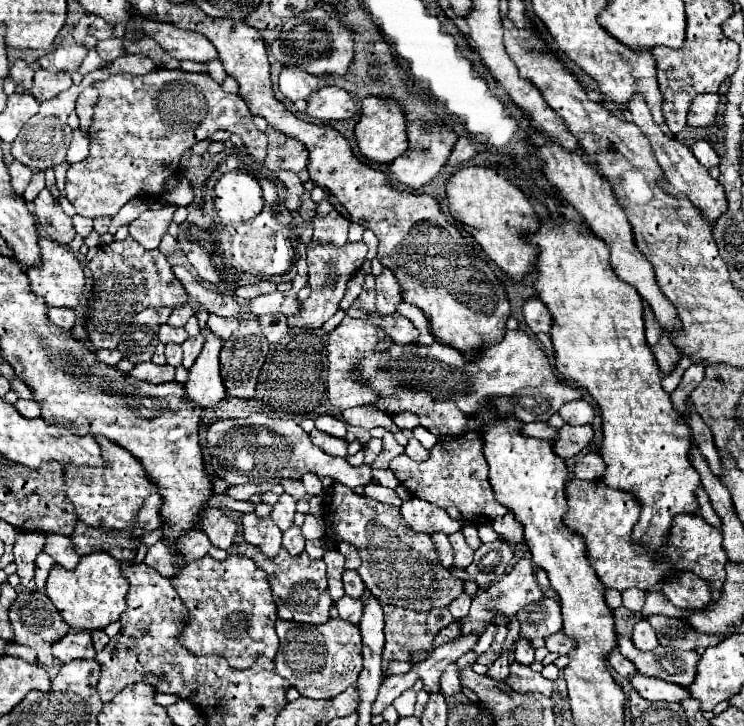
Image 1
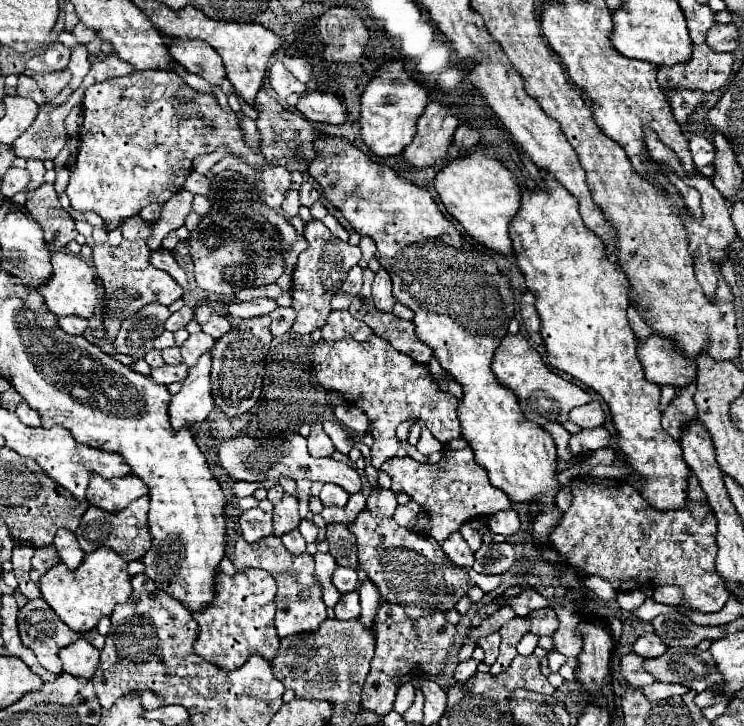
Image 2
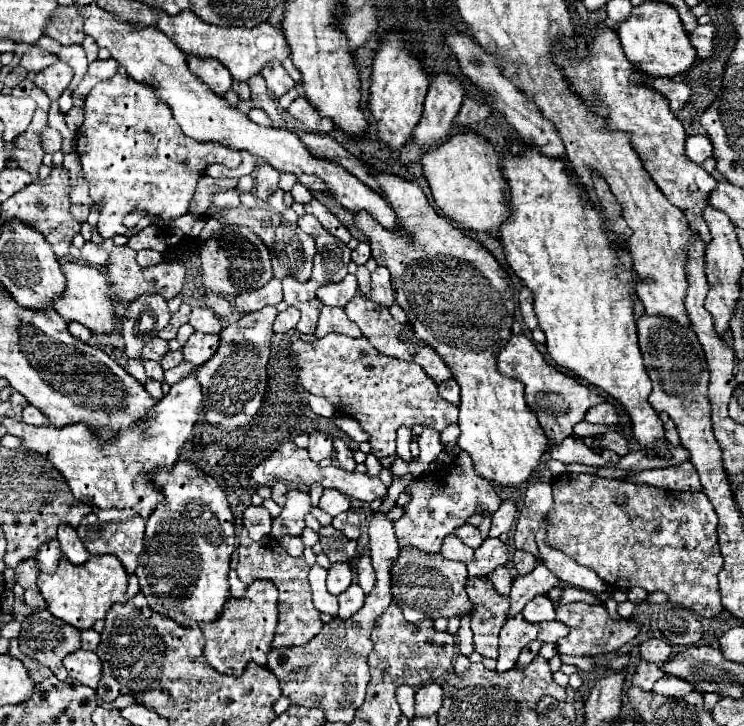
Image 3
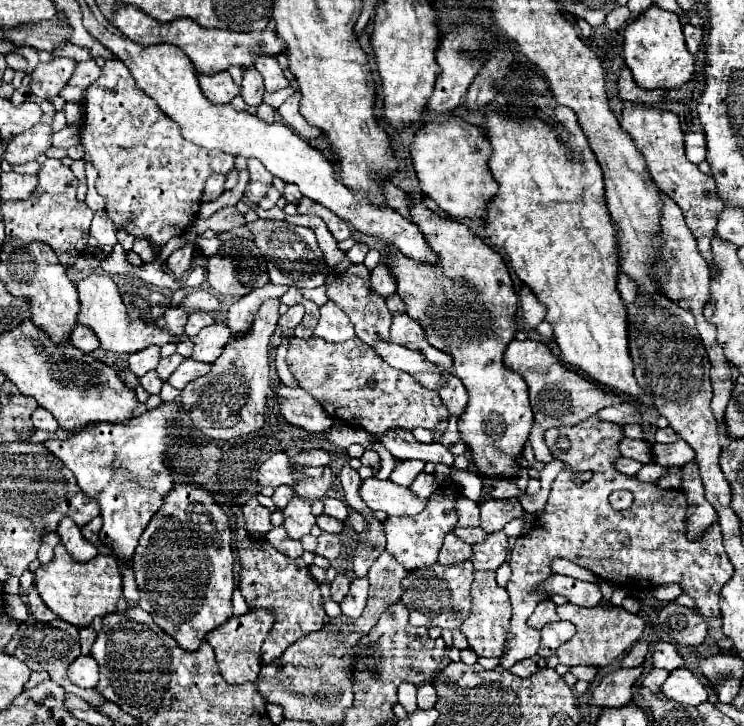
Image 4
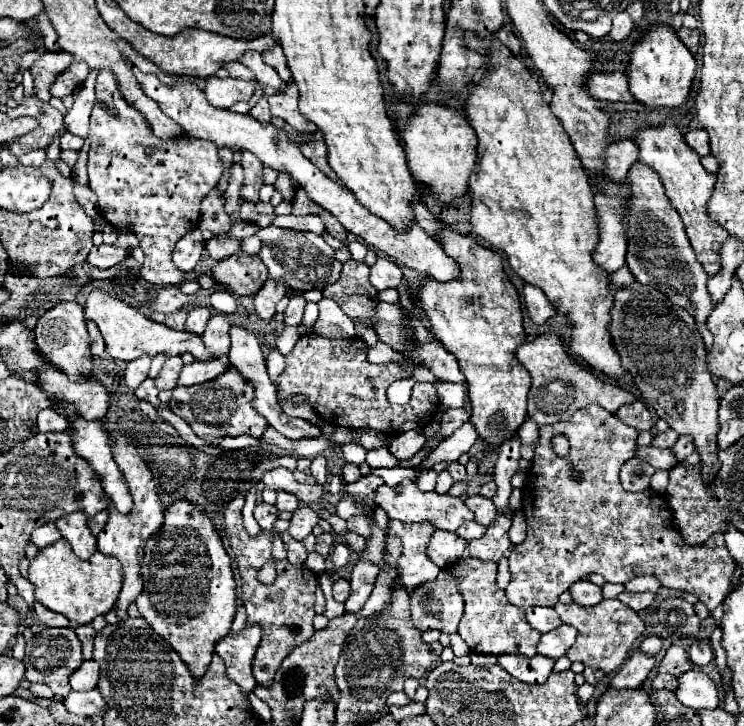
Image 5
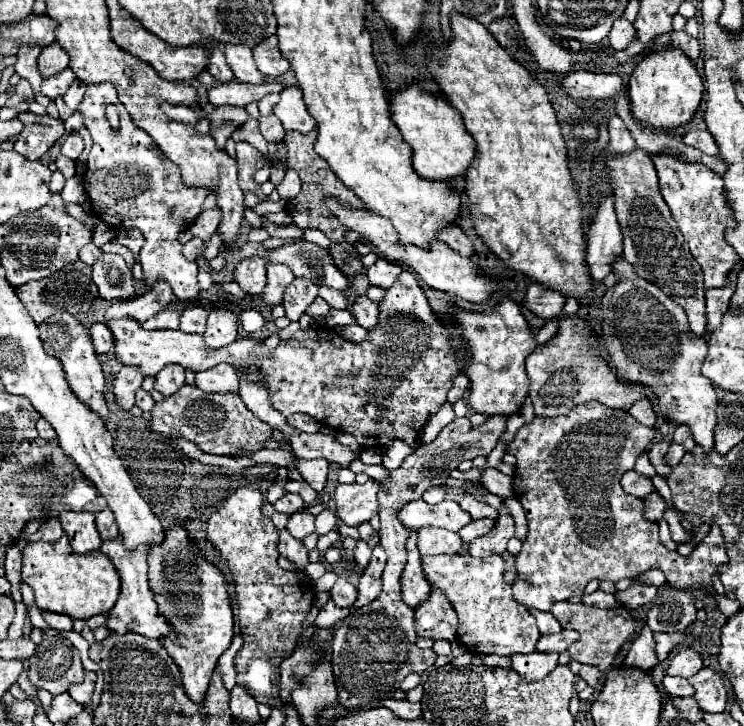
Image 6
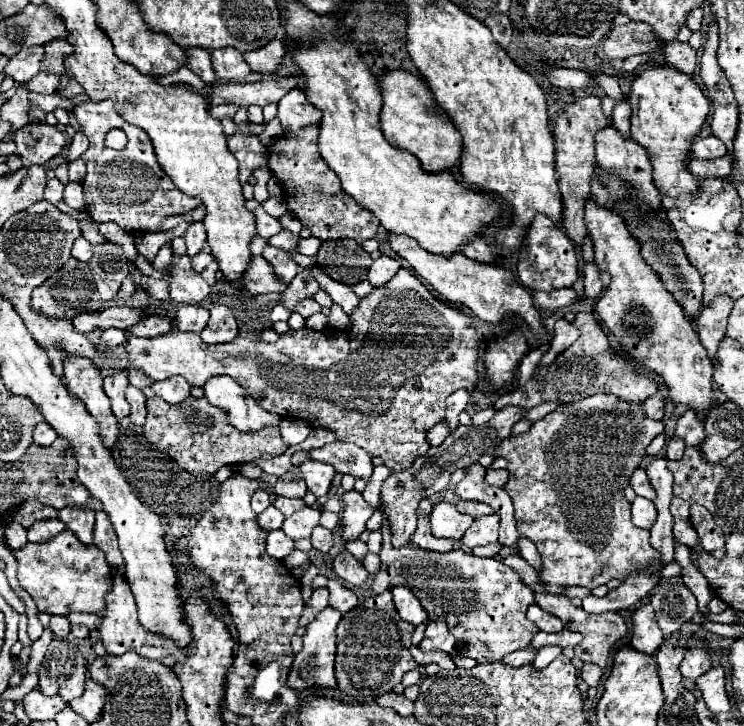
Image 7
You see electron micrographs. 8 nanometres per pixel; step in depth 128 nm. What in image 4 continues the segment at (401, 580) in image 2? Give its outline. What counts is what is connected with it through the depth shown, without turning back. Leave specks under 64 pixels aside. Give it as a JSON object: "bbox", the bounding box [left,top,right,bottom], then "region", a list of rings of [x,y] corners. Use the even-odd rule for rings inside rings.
{"bbox":[402,562,474,630],"region":[[[460,562],[446,566],[446,570],[414,570],[402,582],[402,602],[410,610],[410,624],[414,626],[440,626],[458,630],[470,612],[470,584],[474,568],[472,562]]]}

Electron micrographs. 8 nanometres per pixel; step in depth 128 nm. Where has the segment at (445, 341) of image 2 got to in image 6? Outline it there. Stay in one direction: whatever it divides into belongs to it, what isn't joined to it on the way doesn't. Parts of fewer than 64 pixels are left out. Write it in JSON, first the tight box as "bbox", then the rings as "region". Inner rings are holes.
{"bbox":[454,298,538,416],"region":[[[502,298],[502,302],[492,310],[492,314],[474,314],[456,308],[454,312],[458,330],[466,336],[466,344],[470,344],[472,362],[466,368],[466,376],[470,378],[470,396],[468,404],[474,412],[486,416],[512,416],[516,414],[524,398],[528,396],[528,376],[524,370],[526,356],[538,346],[534,334],[530,332],[520,308],[510,298]]]}

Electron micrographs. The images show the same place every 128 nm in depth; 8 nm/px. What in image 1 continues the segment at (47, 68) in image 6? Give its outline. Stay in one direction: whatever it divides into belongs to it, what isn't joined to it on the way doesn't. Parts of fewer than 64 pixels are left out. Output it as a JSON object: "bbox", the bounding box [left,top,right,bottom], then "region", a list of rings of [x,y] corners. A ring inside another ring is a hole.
{"bbox":[32,70,72,100],"region":[[[38,70],[34,74],[34,86],[32,94],[36,100],[50,100],[58,96],[62,90],[72,86],[72,78],[68,72],[48,72],[48,70]]]}

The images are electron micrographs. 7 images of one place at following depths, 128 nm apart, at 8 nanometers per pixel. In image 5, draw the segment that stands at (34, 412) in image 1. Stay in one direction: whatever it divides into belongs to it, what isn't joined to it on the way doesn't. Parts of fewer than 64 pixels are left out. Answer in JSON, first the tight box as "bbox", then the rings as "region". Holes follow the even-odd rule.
{"bbox":[38,408,68,432],"region":[[[46,408],[38,416],[38,430],[40,432],[64,432],[68,428],[68,420],[58,416],[52,408]]]}

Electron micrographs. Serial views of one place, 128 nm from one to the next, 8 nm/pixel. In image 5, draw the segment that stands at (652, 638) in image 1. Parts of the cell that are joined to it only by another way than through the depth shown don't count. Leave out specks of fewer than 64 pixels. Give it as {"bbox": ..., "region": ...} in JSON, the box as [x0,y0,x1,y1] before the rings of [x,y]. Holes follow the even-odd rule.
{"bbox":[658,646,692,676],"region":[[[670,646],[658,666],[660,672],[668,672],[672,676],[680,676],[680,674],[688,672],[690,668],[692,668],[692,662],[690,662],[688,650],[682,646]]]}

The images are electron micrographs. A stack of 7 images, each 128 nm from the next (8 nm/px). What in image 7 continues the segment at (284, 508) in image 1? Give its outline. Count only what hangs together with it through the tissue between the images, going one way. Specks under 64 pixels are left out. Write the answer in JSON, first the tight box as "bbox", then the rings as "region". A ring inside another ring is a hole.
{"bbox":[282,508,320,540],"region":[[[302,508],[300,512],[292,514],[290,518],[284,520],[282,524],[282,530],[286,536],[290,536],[292,540],[298,540],[298,538],[310,538],[314,526],[318,526],[318,520],[320,520],[320,510],[318,508]]]}

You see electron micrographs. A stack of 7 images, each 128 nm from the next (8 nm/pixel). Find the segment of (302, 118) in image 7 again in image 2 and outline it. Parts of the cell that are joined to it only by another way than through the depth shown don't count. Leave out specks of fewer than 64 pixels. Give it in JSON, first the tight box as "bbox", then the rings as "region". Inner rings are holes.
{"bbox":[296,92,346,124],"region":[[[308,92],[304,94],[298,104],[296,110],[312,122],[324,122],[324,124],[344,124],[346,122],[346,108],[344,102],[340,98],[336,98],[332,92]]]}

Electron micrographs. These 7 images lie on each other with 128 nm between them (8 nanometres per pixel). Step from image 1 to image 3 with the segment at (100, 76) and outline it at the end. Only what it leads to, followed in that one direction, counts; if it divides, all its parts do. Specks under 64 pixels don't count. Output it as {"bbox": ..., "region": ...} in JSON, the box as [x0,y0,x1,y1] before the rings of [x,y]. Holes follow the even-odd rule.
{"bbox":[42,128,62,154],"region":[[[46,128],[44,138],[42,138],[42,146],[44,146],[44,152],[54,154],[62,146],[62,134],[58,130],[54,130],[54,128]]]}

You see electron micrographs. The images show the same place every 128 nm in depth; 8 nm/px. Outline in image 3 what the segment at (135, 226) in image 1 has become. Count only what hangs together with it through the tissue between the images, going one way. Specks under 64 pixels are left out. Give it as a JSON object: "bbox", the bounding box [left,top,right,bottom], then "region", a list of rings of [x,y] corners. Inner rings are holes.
{"bbox":[190,176,238,216],"region":[[[202,176],[202,180],[196,186],[192,204],[190,204],[190,212],[196,212],[200,216],[206,214],[206,210],[212,204],[212,194],[220,192],[220,190],[232,190],[236,188],[238,178],[226,178],[226,180],[214,180],[210,176]]]}

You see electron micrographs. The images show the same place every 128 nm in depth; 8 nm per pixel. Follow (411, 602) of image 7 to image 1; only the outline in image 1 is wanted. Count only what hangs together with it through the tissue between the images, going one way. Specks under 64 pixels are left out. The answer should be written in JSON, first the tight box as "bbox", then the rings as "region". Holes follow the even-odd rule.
{"bbox":[388,438,508,526],"region":[[[444,438],[430,450],[430,460],[414,462],[406,454],[396,456],[388,466],[398,482],[406,486],[416,498],[432,502],[434,506],[458,506],[464,520],[474,522],[476,526],[492,522],[496,516],[506,514],[508,508],[494,498],[494,490],[488,482],[488,464],[482,454],[480,440],[464,438]]]}

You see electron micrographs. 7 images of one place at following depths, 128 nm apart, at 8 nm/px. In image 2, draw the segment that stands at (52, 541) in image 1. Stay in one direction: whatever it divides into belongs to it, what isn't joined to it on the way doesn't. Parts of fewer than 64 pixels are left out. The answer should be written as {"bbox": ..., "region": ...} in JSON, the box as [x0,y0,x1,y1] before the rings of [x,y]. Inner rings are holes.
{"bbox":[54,530,84,570],"region":[[[58,530],[56,532],[56,538],[54,538],[54,546],[56,546],[56,550],[58,550],[58,554],[60,554],[60,560],[70,568],[70,570],[74,570],[80,562],[82,562],[82,558],[84,558],[84,552],[82,552],[82,548],[78,546],[78,540],[76,540],[76,536],[70,532],[70,530]]]}

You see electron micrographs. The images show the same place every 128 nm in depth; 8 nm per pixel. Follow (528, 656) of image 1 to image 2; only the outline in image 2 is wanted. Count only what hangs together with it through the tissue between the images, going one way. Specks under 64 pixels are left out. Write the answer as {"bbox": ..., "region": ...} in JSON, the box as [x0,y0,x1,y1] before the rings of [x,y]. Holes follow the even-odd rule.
{"bbox":[518,634,538,656],"region":[[[526,634],[518,644],[518,654],[520,656],[530,656],[536,646],[538,646],[538,636],[536,634]]]}

